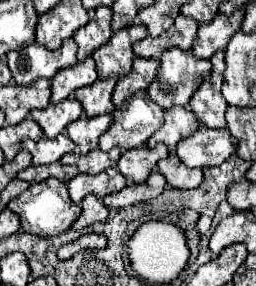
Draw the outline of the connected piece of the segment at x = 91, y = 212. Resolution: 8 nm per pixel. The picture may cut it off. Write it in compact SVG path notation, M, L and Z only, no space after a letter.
M95 195L83 197L81 207L83 207L83 213L81 213L81 217L79 217L79 219L73 223L73 227L71 227L71 229L75 229L75 231L81 231L81 229L85 229L85 227L89 227L89 225L93 225L93 223L97 223L97 221L105 221L107 215L109 215L109 209L105 207L103 199L95 197Z

